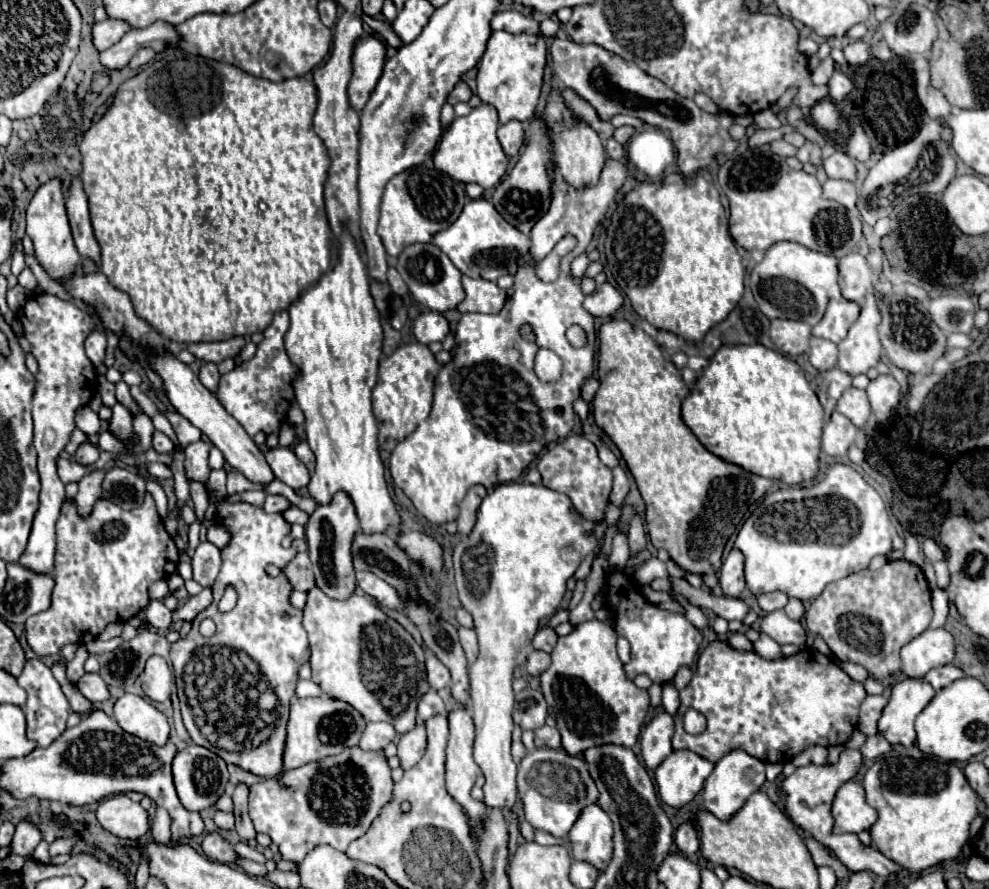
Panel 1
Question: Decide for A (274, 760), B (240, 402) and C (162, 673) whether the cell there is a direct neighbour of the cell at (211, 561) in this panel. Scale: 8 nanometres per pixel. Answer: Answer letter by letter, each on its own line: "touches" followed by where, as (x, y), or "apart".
A: touches (219, 569)
B: apart
C: apart

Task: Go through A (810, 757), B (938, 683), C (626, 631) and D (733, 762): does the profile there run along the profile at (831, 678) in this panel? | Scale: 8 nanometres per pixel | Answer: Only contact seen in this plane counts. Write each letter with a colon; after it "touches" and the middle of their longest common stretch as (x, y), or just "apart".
A: touches (806, 748)
B: apart
C: touches (696, 657)
D: touches (743, 750)

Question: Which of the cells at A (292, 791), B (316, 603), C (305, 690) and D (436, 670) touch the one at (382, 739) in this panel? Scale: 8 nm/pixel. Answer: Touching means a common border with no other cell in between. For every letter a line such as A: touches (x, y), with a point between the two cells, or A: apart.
A: touches (370, 750)
B: touches (387, 722)
C: apart
D: apart

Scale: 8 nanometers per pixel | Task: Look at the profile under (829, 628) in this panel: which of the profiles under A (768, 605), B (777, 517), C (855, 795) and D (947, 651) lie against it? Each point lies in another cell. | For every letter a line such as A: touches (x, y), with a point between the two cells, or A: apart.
A: apart
B: touches (838, 580)
C: apart
D: touches (905, 644)

